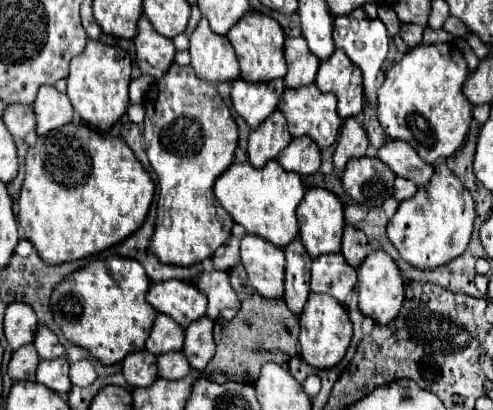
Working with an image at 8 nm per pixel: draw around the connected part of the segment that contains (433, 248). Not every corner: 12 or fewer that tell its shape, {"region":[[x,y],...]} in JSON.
{"region":[[441,161],[387,237],[417,269],[467,249],[471,193]]}

